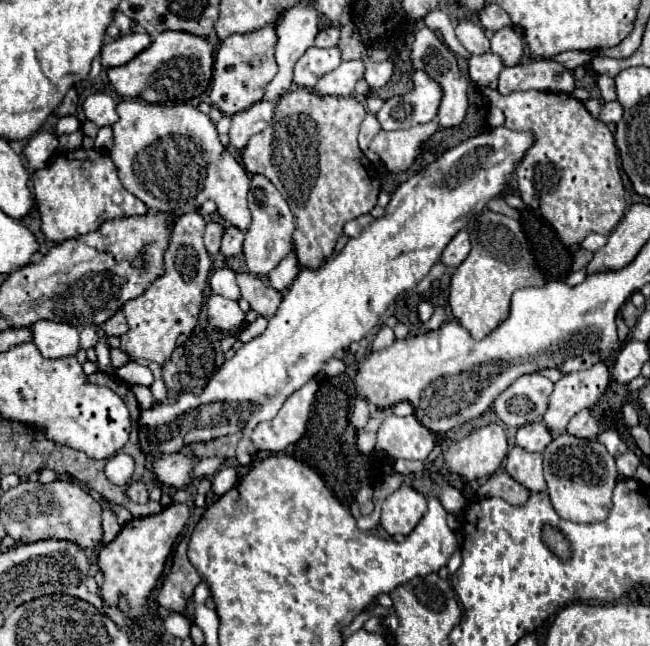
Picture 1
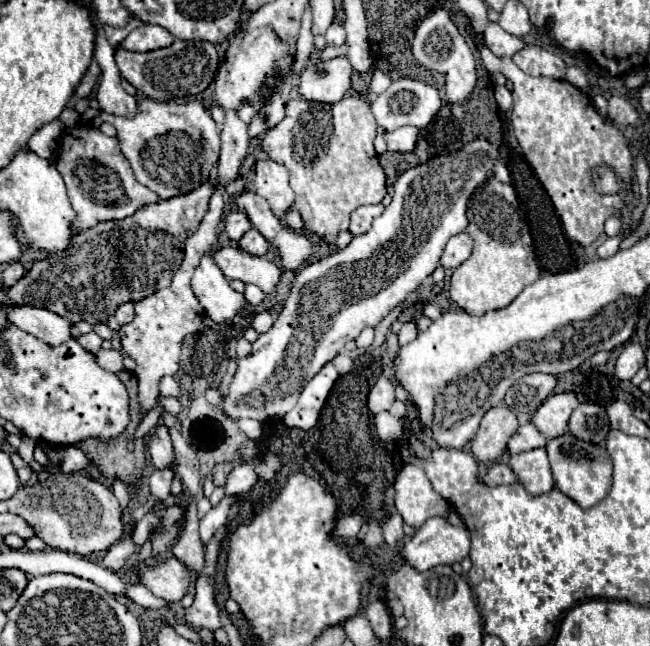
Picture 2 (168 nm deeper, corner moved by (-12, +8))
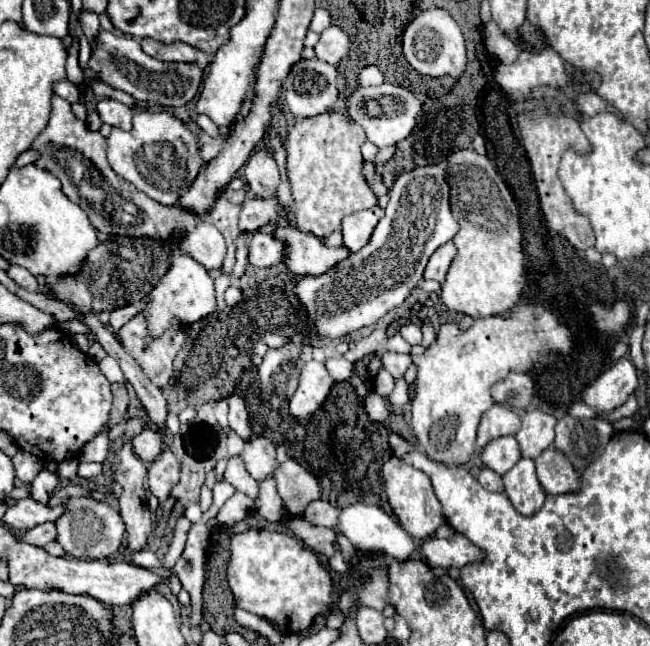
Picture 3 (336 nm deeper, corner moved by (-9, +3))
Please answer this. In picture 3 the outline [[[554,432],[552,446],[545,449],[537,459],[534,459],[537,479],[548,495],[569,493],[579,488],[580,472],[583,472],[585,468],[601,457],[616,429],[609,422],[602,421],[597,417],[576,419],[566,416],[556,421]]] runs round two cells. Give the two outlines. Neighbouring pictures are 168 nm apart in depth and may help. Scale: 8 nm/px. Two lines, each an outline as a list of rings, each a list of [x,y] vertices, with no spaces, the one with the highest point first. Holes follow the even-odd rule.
[[[566,416],[556,421],[554,432],[552,446],[569,459],[577,472],[583,472],[601,457],[616,429],[597,417],[576,419]]]
[[[550,446],[537,459],[534,459],[537,479],[548,495],[569,493],[579,488],[580,472],[577,472],[569,459]]]

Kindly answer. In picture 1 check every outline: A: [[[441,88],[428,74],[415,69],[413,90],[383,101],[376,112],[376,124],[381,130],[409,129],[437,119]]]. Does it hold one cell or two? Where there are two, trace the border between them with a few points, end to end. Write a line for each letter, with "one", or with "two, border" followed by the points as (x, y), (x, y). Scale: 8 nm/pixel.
A: one

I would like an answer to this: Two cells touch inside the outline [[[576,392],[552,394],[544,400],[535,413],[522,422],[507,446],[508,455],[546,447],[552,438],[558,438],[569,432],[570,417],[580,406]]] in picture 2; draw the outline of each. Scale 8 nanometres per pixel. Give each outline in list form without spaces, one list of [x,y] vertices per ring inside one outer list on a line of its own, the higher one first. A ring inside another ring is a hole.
[[[576,392],[552,394],[529,419],[541,431],[541,435],[550,441],[569,432],[570,417],[580,404]]]
[[[530,419],[526,420],[526,422],[527,424],[522,422],[516,429],[514,436],[510,438],[507,446],[508,455],[547,446],[549,440],[545,439],[544,435],[541,435],[541,431],[537,429]]]

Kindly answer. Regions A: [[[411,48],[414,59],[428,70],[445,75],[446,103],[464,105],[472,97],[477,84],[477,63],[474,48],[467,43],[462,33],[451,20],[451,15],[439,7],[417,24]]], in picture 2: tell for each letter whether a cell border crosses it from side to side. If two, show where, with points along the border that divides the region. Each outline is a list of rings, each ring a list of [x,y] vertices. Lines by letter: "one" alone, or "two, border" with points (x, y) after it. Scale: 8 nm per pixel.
A: one

